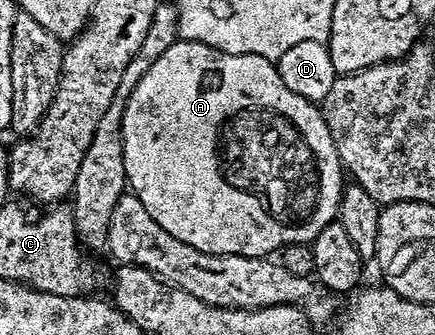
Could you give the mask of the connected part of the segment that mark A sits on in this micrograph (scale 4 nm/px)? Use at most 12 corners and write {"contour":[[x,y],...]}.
{"contour":[[177,39],[122,115],[128,189],[203,253],[337,220],[321,110]]}

